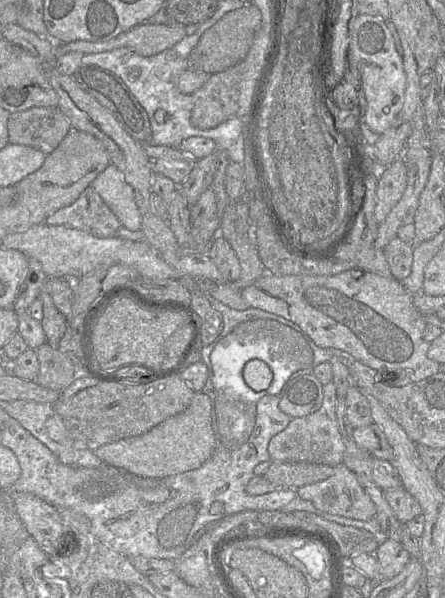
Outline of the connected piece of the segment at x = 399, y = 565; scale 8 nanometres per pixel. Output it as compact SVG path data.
M382 538L375 555L380 566L380 581L399 574L411 559L400 541L389 538Z

